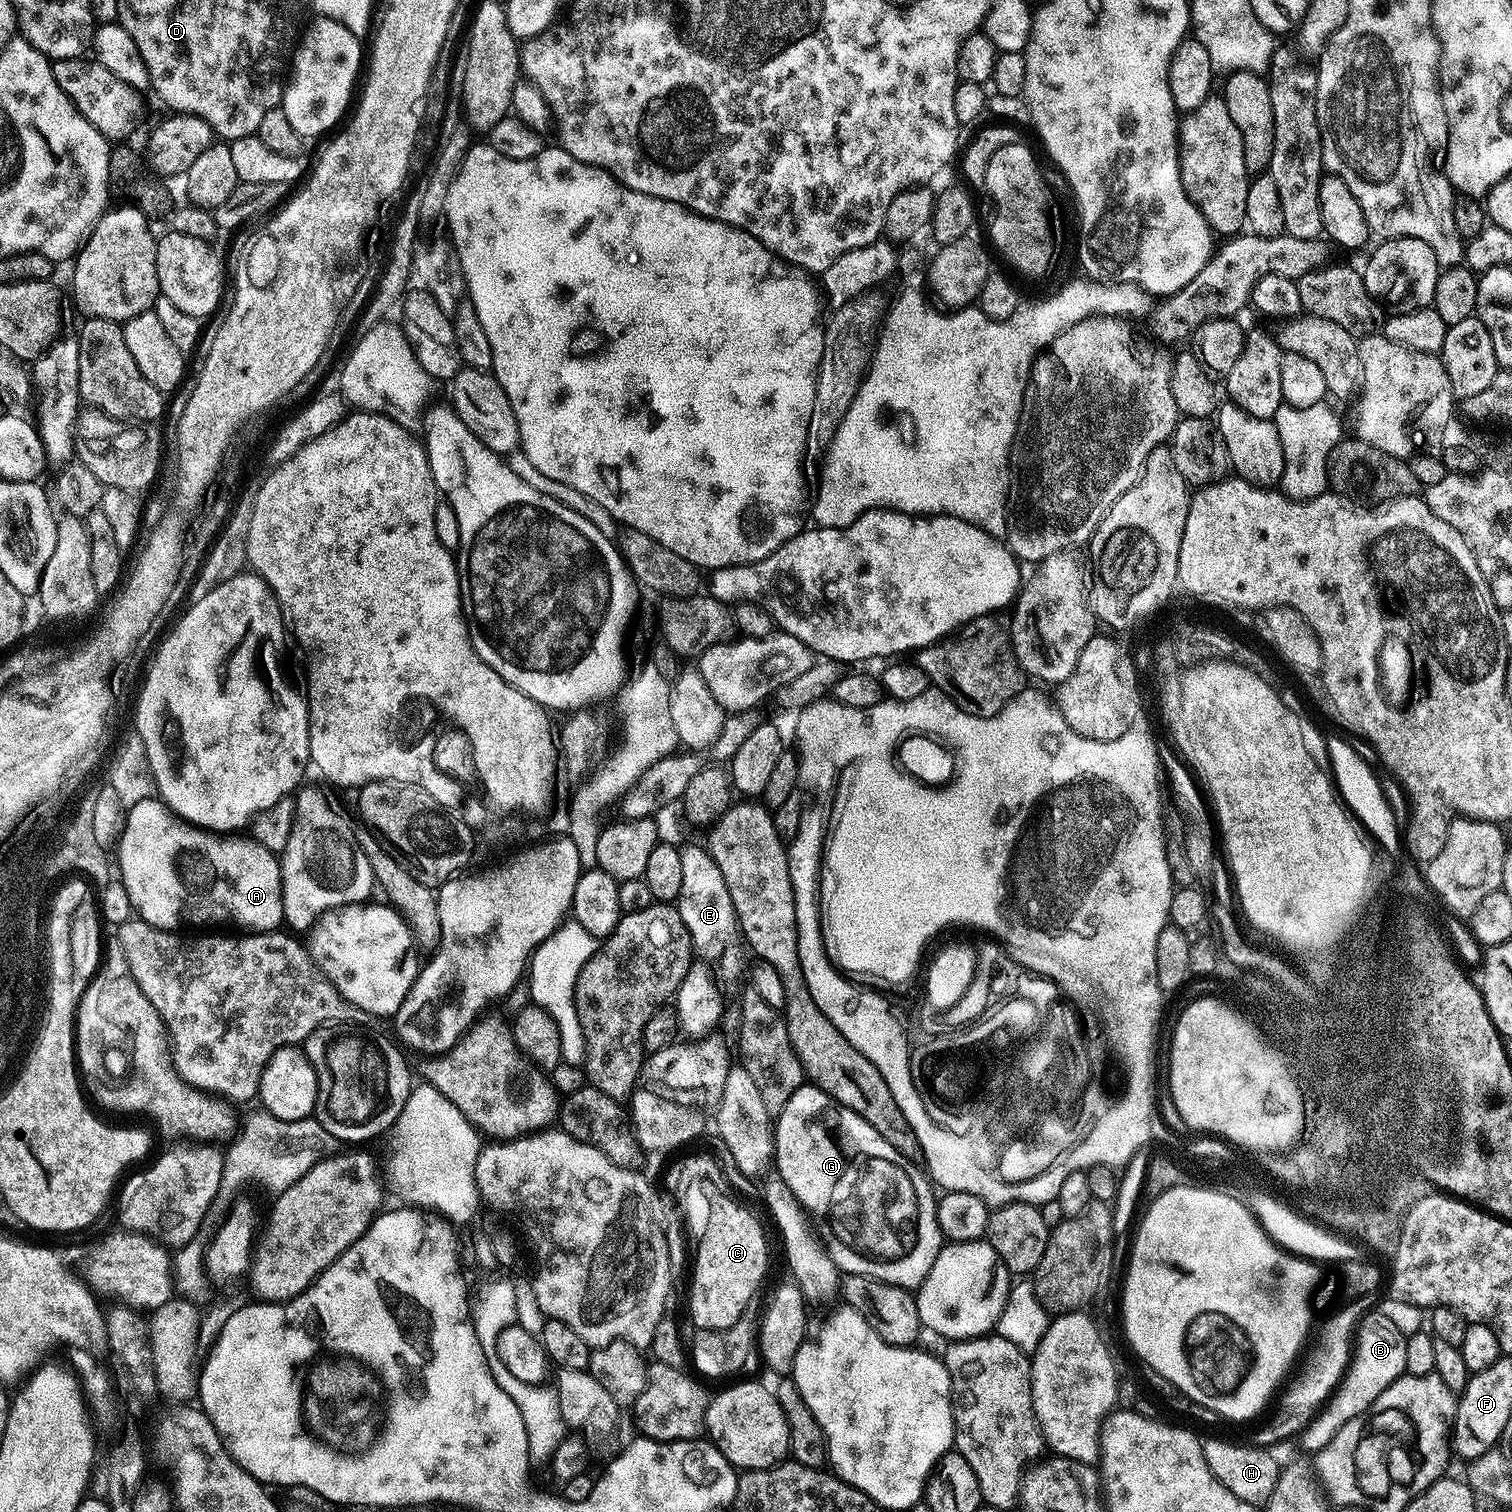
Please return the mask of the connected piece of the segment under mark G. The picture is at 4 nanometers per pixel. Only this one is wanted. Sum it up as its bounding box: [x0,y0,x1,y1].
[774,1082,942,1289]

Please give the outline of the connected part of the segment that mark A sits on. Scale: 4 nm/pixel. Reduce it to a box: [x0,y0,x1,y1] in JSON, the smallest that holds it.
[118,798,284,932]

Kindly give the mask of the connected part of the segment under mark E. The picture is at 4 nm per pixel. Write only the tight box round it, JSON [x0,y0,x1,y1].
[674,844,740,980]

